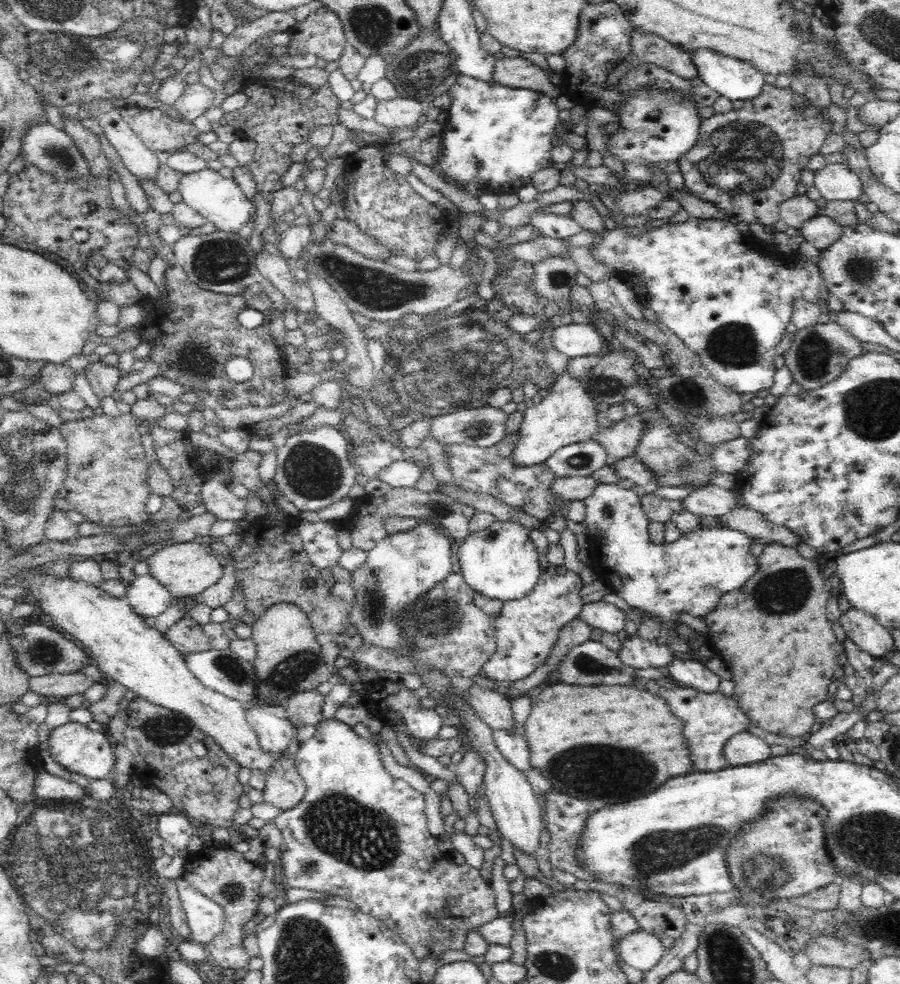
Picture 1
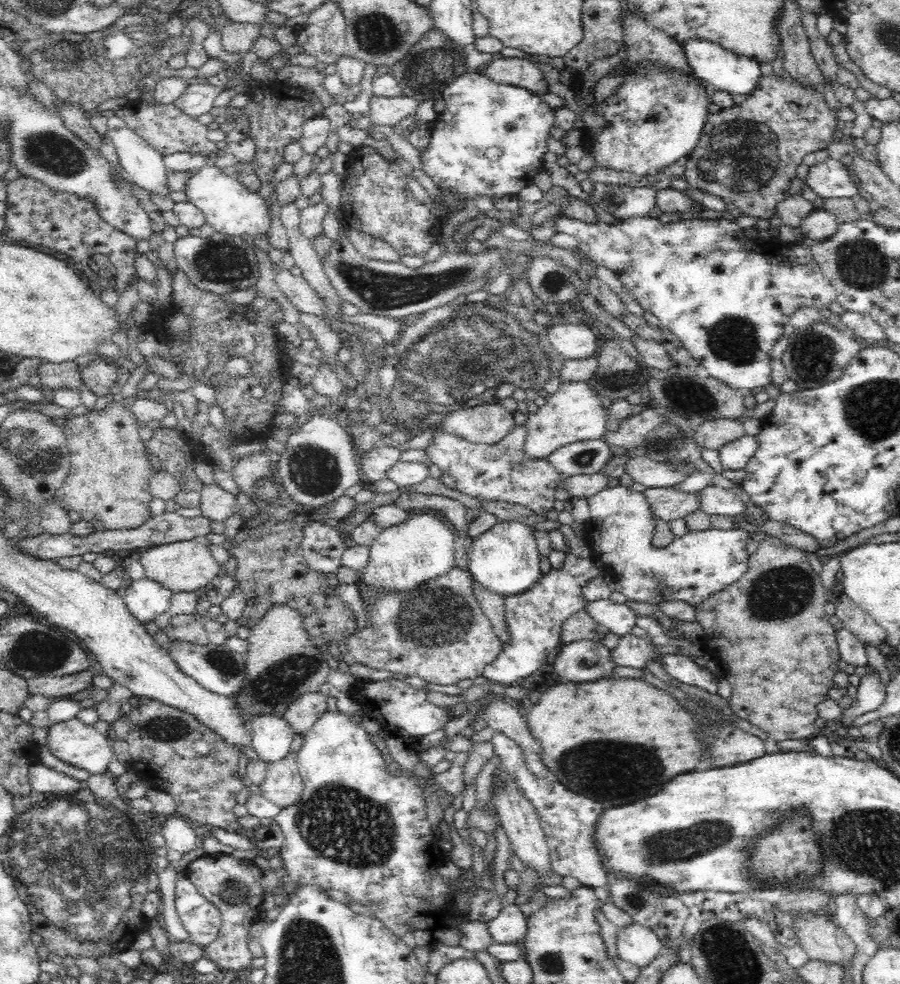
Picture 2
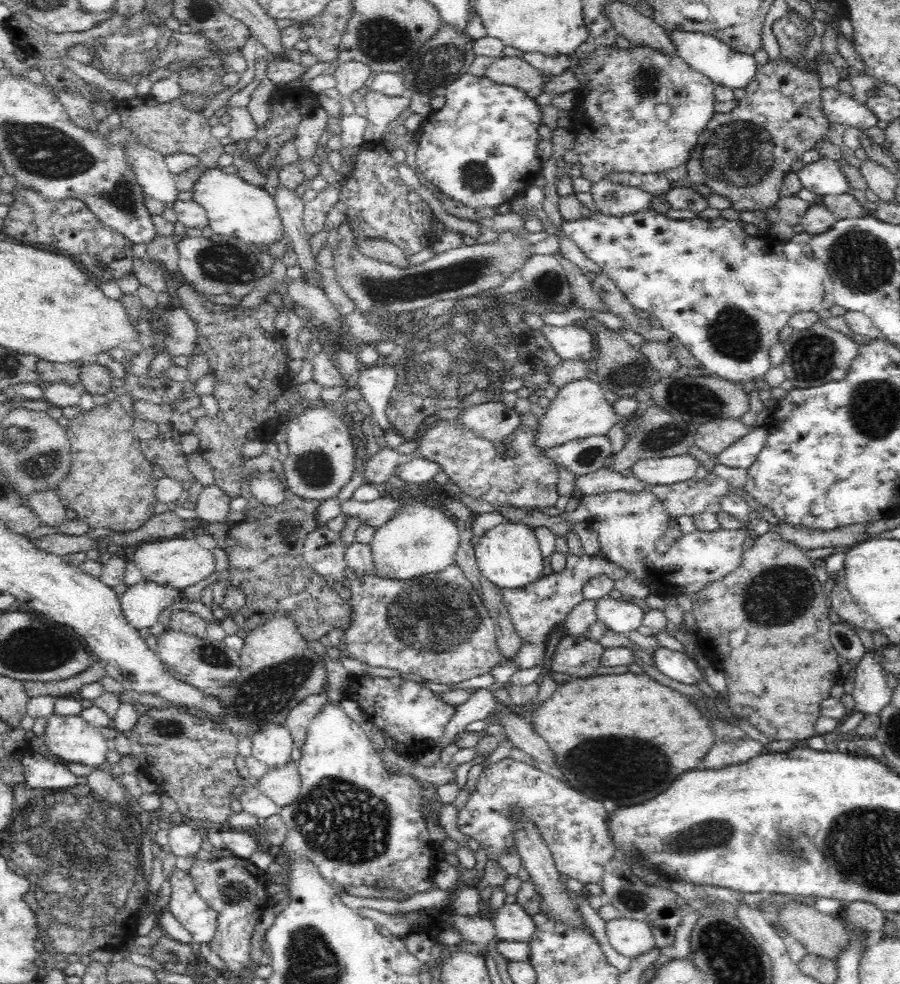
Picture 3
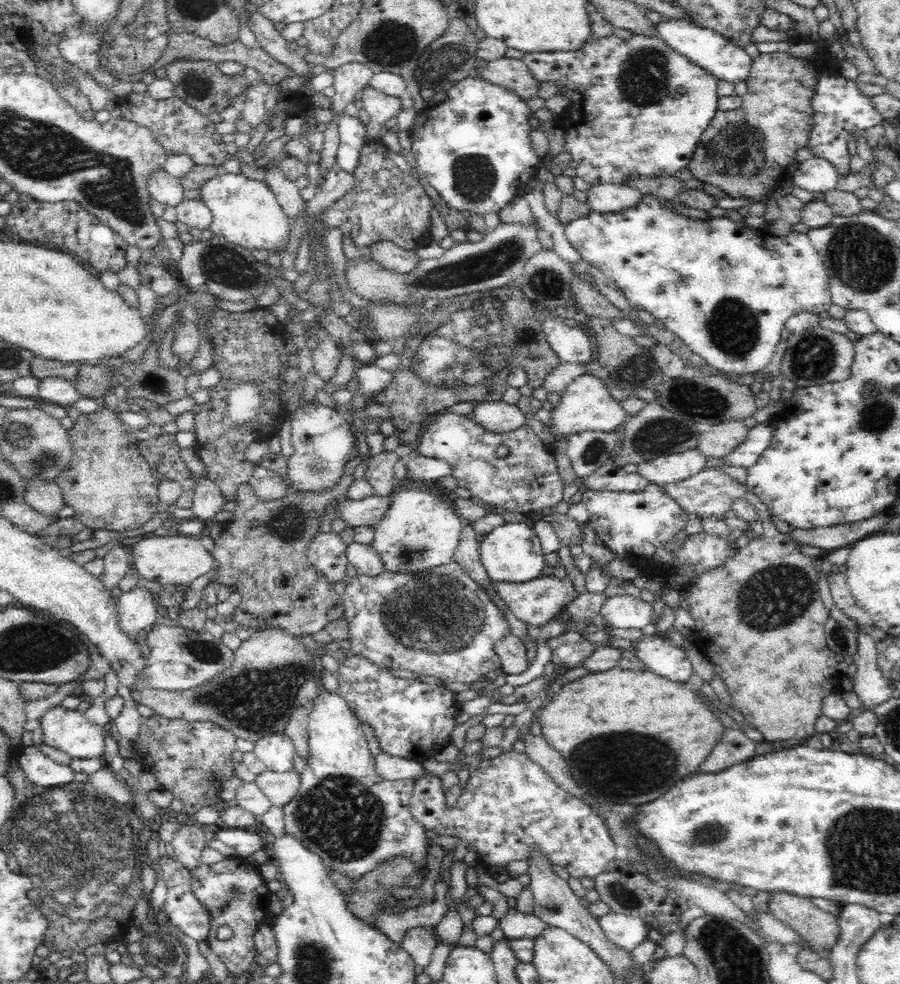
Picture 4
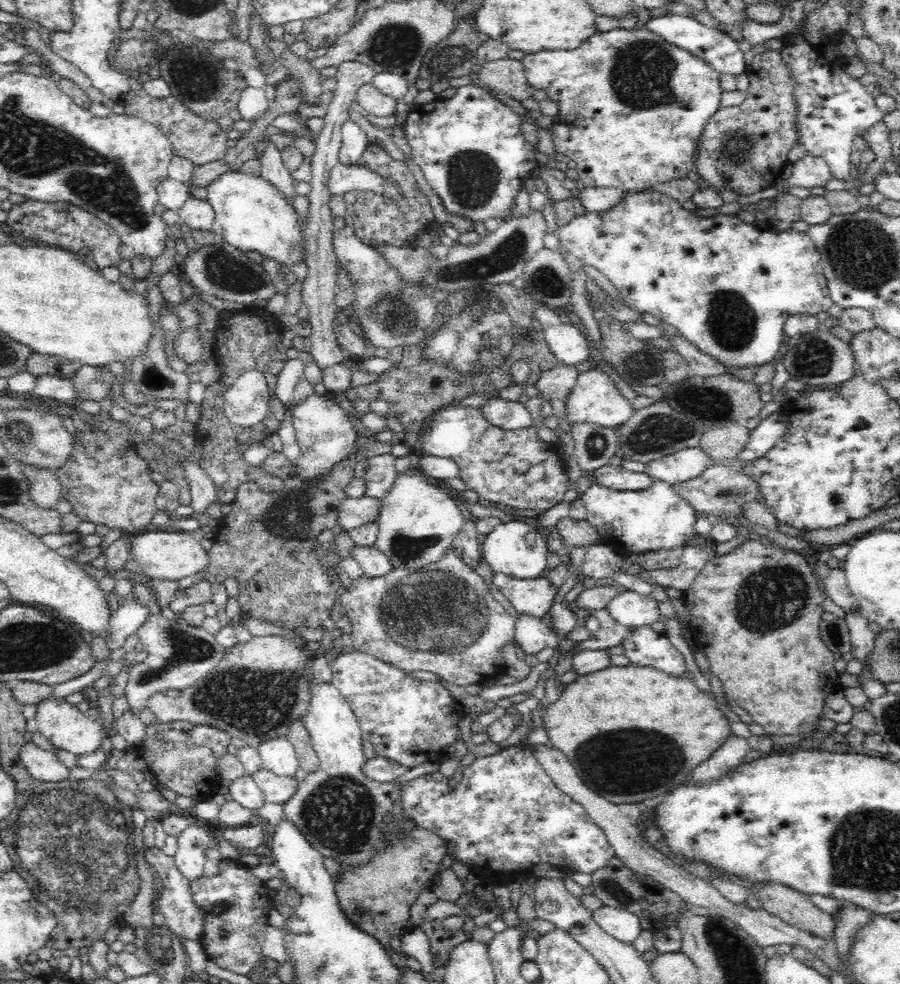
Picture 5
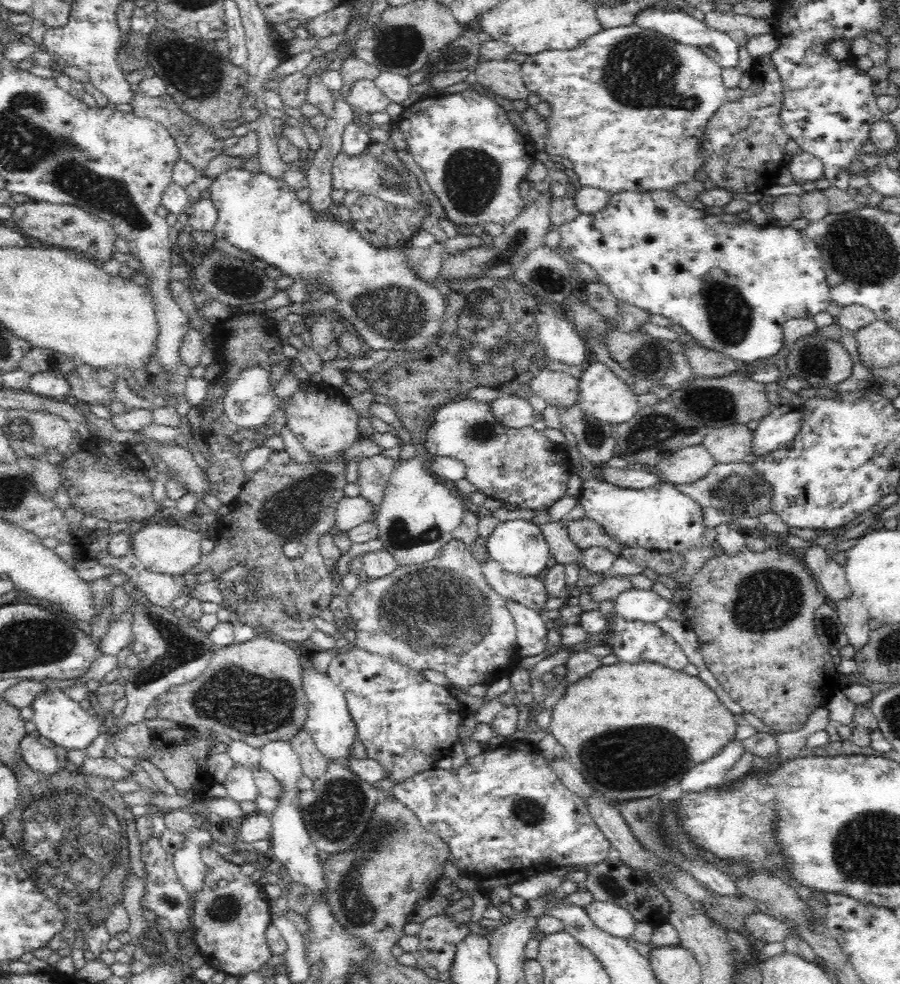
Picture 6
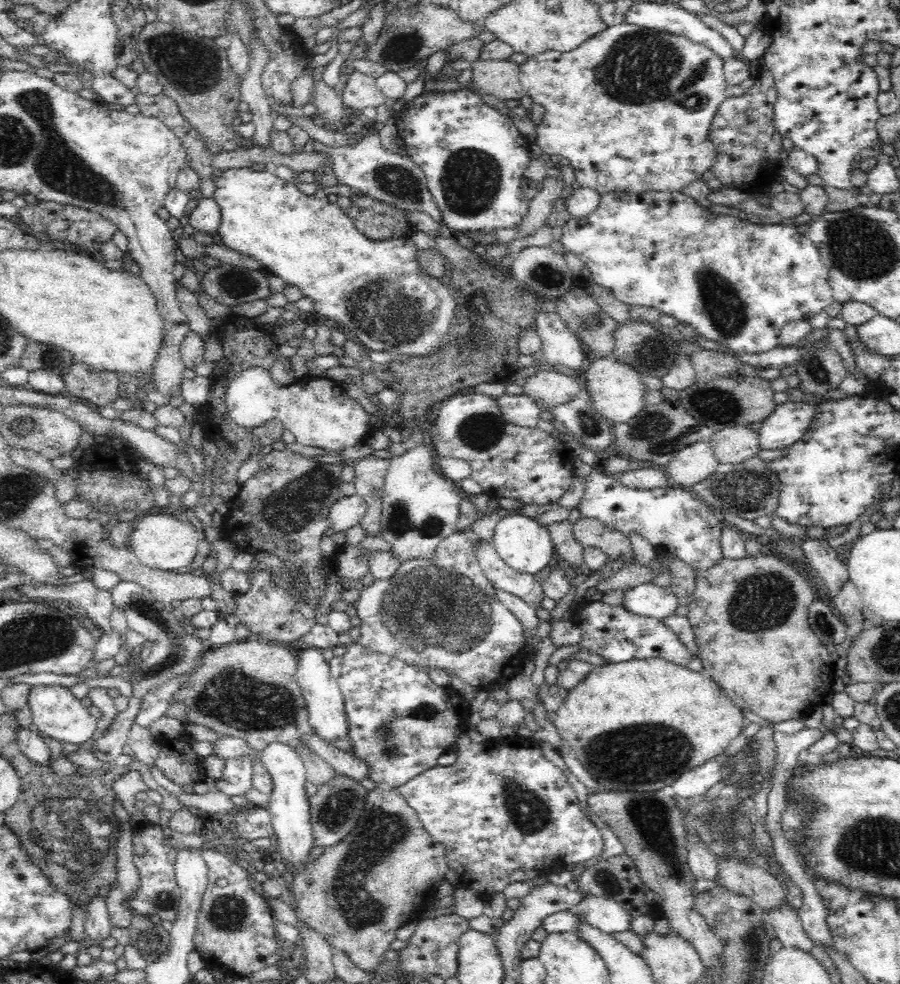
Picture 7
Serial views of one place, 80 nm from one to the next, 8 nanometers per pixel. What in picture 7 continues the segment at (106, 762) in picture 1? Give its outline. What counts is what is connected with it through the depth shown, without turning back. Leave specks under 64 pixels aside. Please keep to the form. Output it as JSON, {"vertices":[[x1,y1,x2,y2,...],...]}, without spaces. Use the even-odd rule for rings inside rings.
{"vertices":[[32,686,27,708,31,712,29,722,38,727,41,736,55,738,61,743,84,745,92,739,97,730,97,721,84,707,80,699,76,698,70,689,64,686]]}

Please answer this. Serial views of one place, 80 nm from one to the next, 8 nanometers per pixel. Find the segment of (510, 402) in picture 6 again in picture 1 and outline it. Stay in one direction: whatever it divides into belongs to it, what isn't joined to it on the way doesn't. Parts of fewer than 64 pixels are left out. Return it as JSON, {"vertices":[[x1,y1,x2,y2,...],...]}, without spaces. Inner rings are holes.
{"vertices":[[489,404,436,415,430,420,430,434,442,445,466,444,486,448,506,436,508,415]]}

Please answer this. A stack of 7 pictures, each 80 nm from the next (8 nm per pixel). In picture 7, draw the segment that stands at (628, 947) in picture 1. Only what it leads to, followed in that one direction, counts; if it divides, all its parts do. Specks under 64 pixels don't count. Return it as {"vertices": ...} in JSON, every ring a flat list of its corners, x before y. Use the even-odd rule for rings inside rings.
{"vertices":[[590,893,583,896,576,911,585,918,585,923,608,935,630,930,633,919,619,902]]}

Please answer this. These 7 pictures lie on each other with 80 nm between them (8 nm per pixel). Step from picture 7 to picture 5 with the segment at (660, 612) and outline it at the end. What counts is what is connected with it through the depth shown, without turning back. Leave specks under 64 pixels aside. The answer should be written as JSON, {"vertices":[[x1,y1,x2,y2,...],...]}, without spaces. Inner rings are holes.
{"vertices":[[630,589,622,591,605,606,610,616,625,627,650,626,660,620,660,605,652,594,642,595]]}

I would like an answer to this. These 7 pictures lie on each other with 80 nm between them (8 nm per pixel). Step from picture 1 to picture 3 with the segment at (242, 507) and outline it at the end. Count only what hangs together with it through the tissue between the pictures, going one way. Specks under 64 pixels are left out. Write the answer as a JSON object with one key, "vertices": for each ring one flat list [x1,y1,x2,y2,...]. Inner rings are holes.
{"vertices":[[215,484,204,485,198,494,195,511,197,518,206,523,226,522,231,511,229,496]]}

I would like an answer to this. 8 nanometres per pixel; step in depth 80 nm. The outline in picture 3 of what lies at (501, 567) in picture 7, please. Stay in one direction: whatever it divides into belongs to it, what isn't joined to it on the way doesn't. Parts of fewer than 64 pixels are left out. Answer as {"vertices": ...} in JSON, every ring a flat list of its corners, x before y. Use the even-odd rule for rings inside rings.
{"vertices":[[584,553,580,556,569,554,567,555,567,564,562,572,543,575,536,582,519,589,501,589,503,601,508,605,509,613,512,615,512,624,516,633,520,635,523,644,520,651,515,655,514,661,502,660,489,673,494,677,496,686,507,686,510,678,516,672,543,664,542,660,550,642,551,636,549,634,554,630,560,630,560,626,565,622,566,615,585,599,583,595,584,583,597,574,605,574,615,582,626,578,626,570,609,560,592,557]]}

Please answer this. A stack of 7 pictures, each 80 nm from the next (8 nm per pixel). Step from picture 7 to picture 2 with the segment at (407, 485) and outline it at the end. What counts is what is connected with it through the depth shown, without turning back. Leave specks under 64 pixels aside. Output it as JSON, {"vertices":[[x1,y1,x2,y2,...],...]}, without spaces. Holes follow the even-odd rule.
{"vertices":[[410,513,407,521,381,529,369,546,370,558,364,570,358,573,358,580,372,589,396,592,415,589,455,566,455,560,460,559,459,556,454,558,458,537,461,536,436,513]]}

